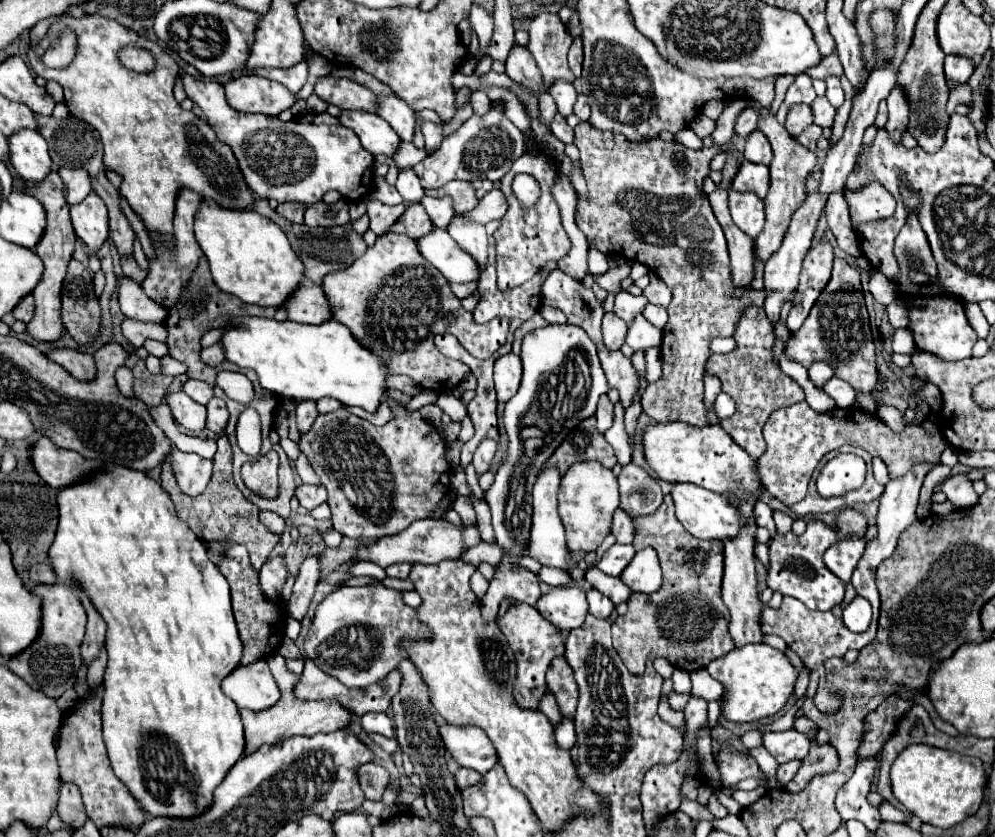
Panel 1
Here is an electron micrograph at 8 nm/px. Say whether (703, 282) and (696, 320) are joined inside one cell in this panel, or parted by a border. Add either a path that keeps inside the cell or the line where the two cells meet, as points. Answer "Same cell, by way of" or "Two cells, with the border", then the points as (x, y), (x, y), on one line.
Same cell, by way of (698, 301)

